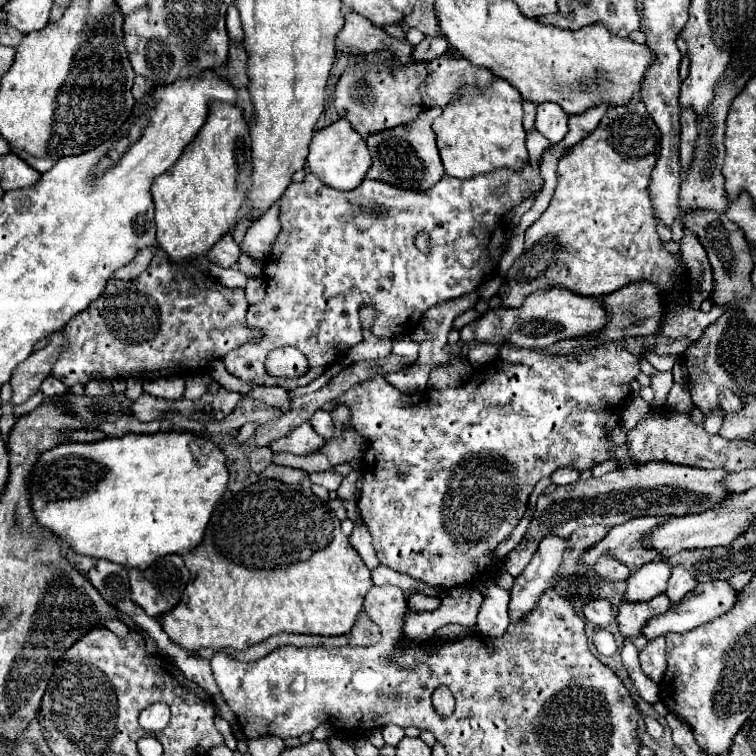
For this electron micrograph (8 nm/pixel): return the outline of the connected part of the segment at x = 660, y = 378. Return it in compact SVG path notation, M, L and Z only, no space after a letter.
M656 372L654 376L652 376L652 384L650 384L650 388L654 390L654 396L656 396L656 404L658 406L662 406L664 404L664 400L666 400L666 394L670 392L670 388L672 388L672 372Z

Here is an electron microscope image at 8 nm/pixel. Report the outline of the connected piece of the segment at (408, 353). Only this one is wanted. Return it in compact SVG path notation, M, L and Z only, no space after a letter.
M408 335L393 339L392 353L403 359L407 364L414 364L418 358L420 344L410 339Z

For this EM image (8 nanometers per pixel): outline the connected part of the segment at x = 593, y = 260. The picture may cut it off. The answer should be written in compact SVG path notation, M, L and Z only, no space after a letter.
M642 100L630 102L626 106L608 108L606 116L600 120L598 128L588 134L582 142L570 148L558 162L558 186L552 196L550 206L542 212L542 216L526 230L524 254L516 258L512 268L506 274L506 280L500 288L502 306L518 308L534 290L544 288L568 288L580 296L606 296L616 292L630 282L648 280L662 290L664 298L664 317L658 336L666 338L688 338L694 342L700 338L700 332L716 322L720 312L702 312L690 304L690 290L688 290L688 270L684 262L678 260L664 248L656 226L658 220L654 216L654 206L650 198L650 174L656 166L660 154L660 130L654 124L652 116L646 112Z

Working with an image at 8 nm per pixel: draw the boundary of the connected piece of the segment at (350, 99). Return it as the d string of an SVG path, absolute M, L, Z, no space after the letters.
M426 62L394 70L390 70L388 64L382 66L354 64L344 70L344 74L336 84L336 98L334 98L336 112L340 114L340 118L346 118L362 138L394 126L410 124L426 108L420 94L420 86L424 84L426 76L428 76Z

